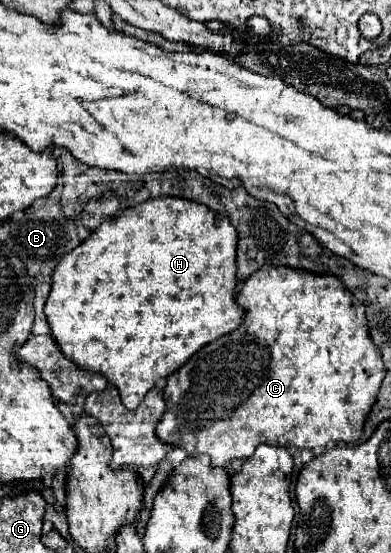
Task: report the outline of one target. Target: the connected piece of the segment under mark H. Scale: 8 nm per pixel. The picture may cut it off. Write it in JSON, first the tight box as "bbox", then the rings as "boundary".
{"bbox":[45,197,243,411],"boundary":[[[159,197],[159,199],[149,199],[147,203],[141,203],[133,209],[121,211],[115,219],[107,219],[105,223],[101,223],[89,235],[89,239],[85,239],[79,247],[69,251],[57,263],[57,267],[53,271],[51,293],[45,303],[45,317],[47,317],[49,329],[51,329],[51,337],[55,339],[61,353],[67,359],[71,359],[77,367],[83,367],[89,373],[101,373],[105,379],[109,379],[117,387],[123,405],[129,411],[135,411],[139,407],[139,403],[143,401],[145,393],[159,383],[157,379],[169,377],[179,367],[183,367],[195,351],[199,351],[207,343],[235,331],[235,327],[239,327],[243,323],[243,309],[235,303],[235,297],[233,297],[235,285],[237,285],[235,251],[237,251],[237,243],[235,243],[235,229],[231,227],[231,223],[227,223],[227,219],[219,219],[219,215],[215,215],[213,211],[207,211],[207,207],[203,207],[201,203],[179,199],[179,197]]]}

